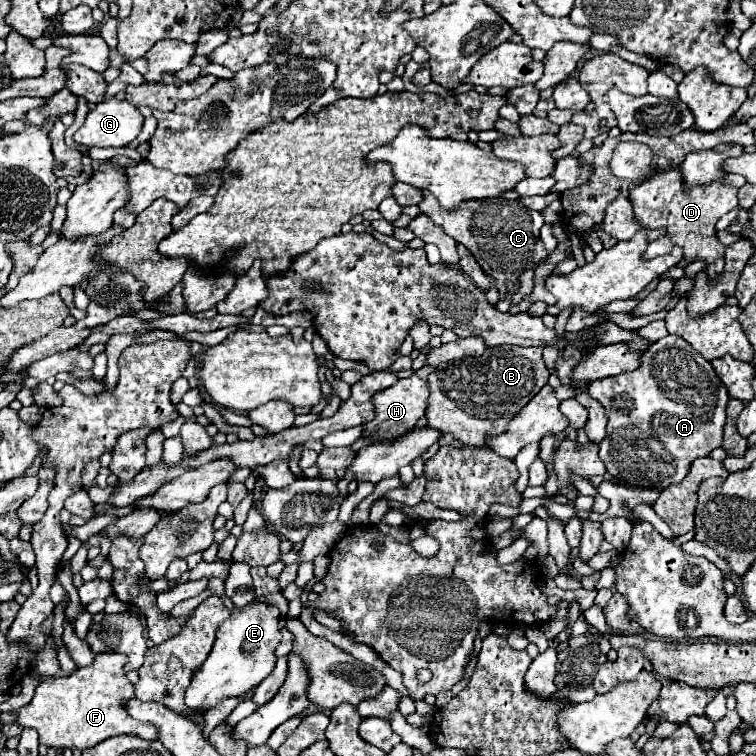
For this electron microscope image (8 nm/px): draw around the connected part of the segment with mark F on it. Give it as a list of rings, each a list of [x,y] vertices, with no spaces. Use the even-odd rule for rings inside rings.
[[[105,652],[95,654],[93,664],[77,668],[69,676],[45,678],[37,686],[33,700],[27,706],[13,712],[15,724],[35,728],[39,732],[39,742],[51,748],[85,750],[117,734],[135,734],[145,740],[157,740],[155,726],[133,720],[123,708],[123,700],[133,698],[133,684],[125,678],[123,672],[125,662],[125,654]]]

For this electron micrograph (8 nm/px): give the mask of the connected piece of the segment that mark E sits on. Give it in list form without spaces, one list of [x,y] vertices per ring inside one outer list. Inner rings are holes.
[[[251,602],[251,606],[235,608],[235,612],[217,630],[217,640],[209,652],[203,666],[193,674],[193,680],[185,694],[185,704],[195,712],[203,714],[215,704],[227,698],[243,698],[261,680],[265,680],[275,666],[275,648],[281,640],[279,634],[279,610],[261,602]]]

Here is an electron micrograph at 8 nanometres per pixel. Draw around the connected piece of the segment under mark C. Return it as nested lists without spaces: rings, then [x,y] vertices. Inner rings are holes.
[[[425,190],[423,200],[419,202],[419,210],[427,214],[435,224],[439,224],[445,234],[471,250],[479,266],[497,280],[499,294],[505,294],[507,280],[517,280],[523,270],[533,268],[537,262],[543,262],[547,258],[547,252],[539,240],[539,230],[543,226],[541,212],[529,210],[517,200],[483,198],[463,202],[457,210],[445,210],[443,206],[439,206],[437,198],[433,198],[433,194]]]

